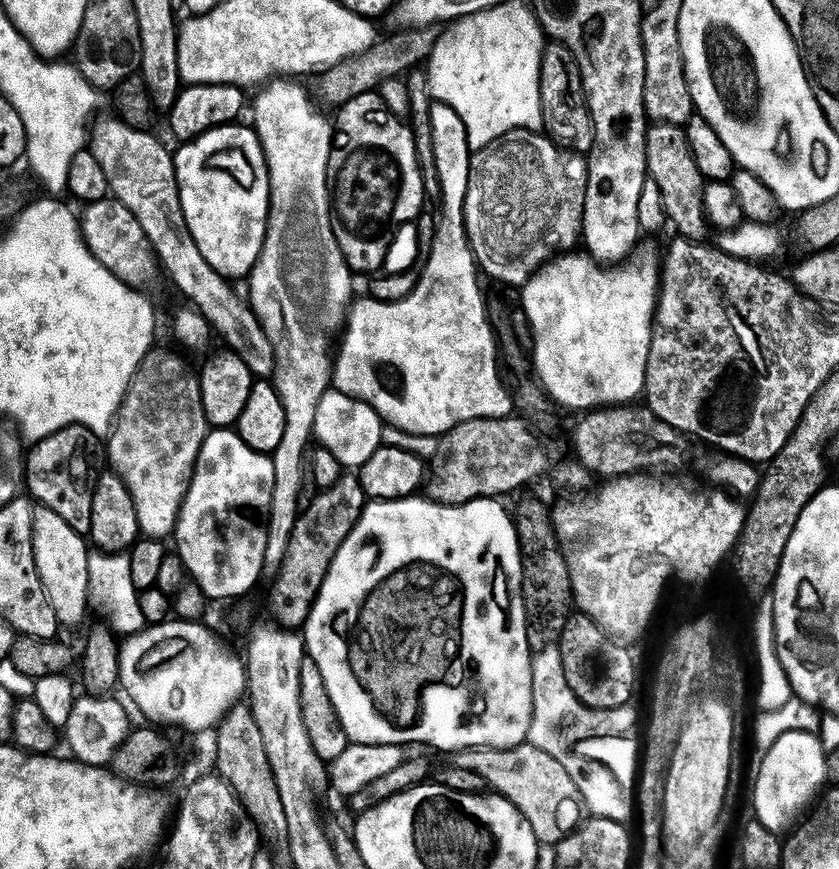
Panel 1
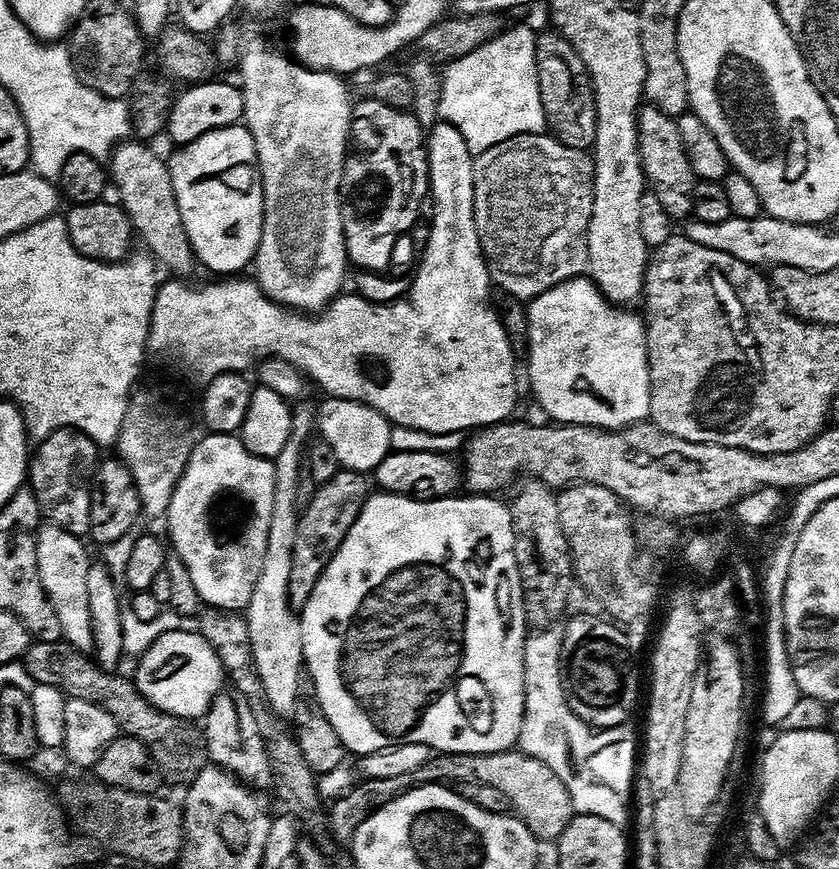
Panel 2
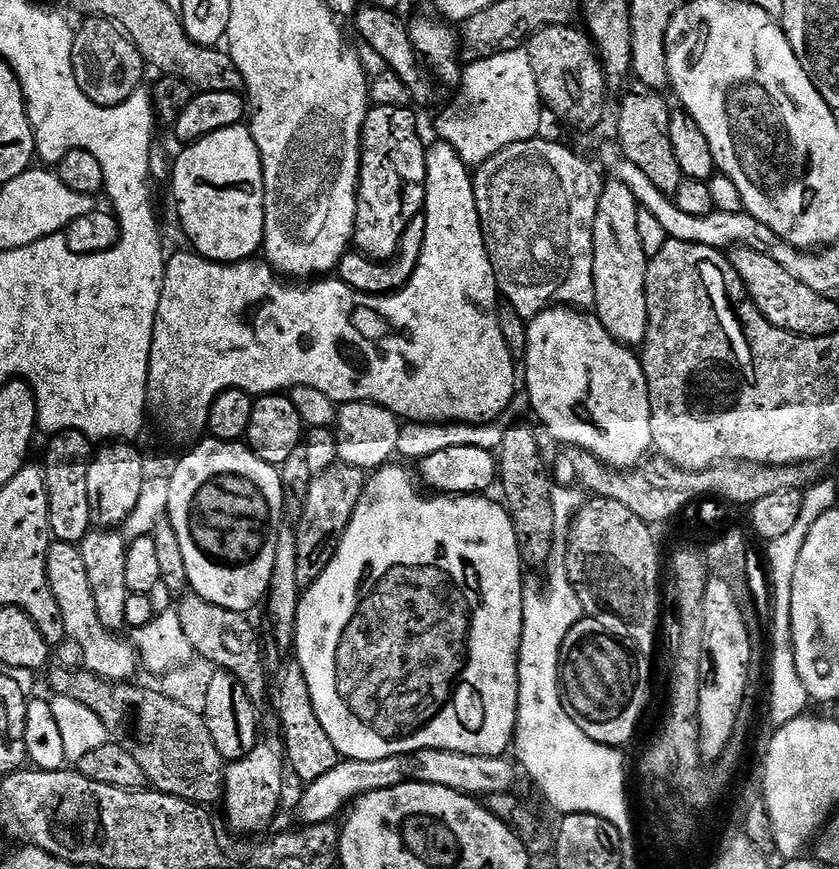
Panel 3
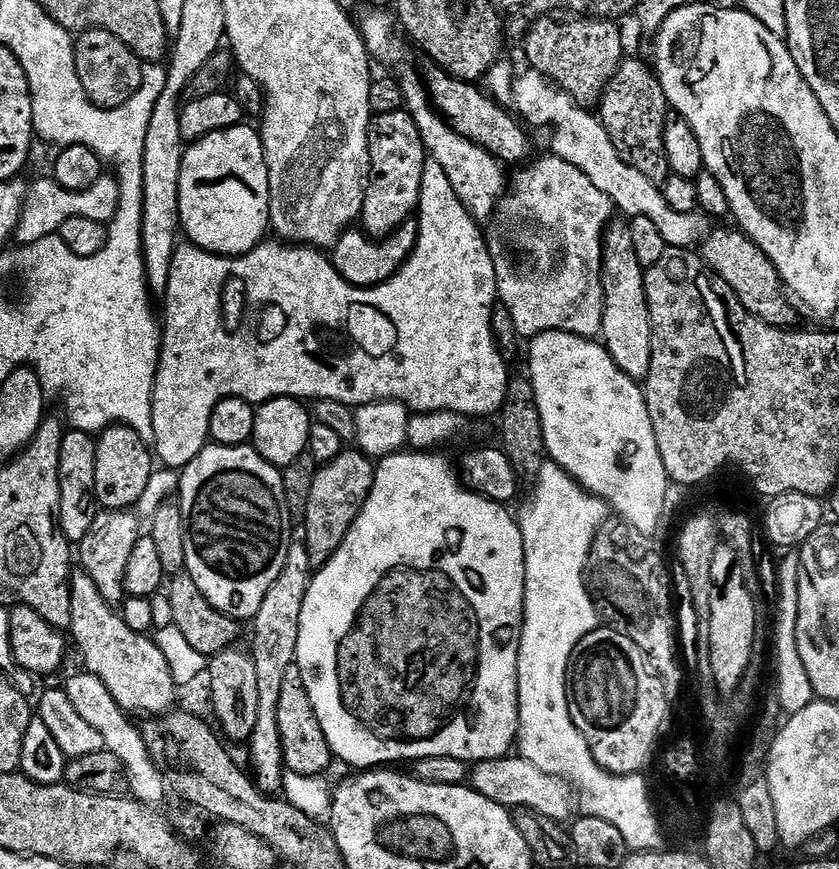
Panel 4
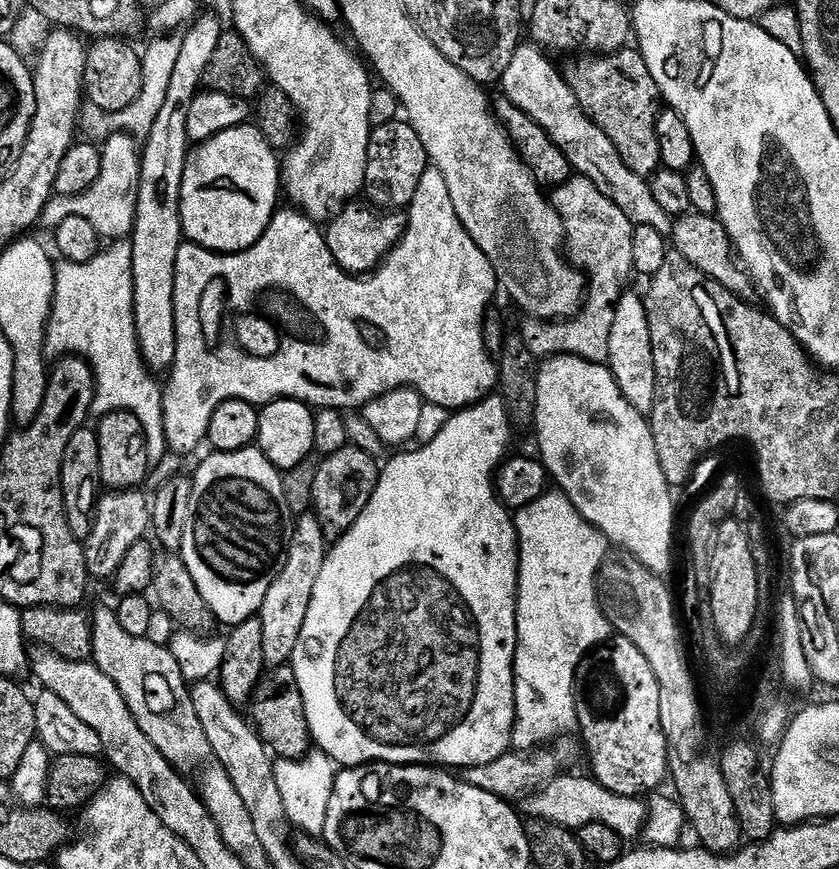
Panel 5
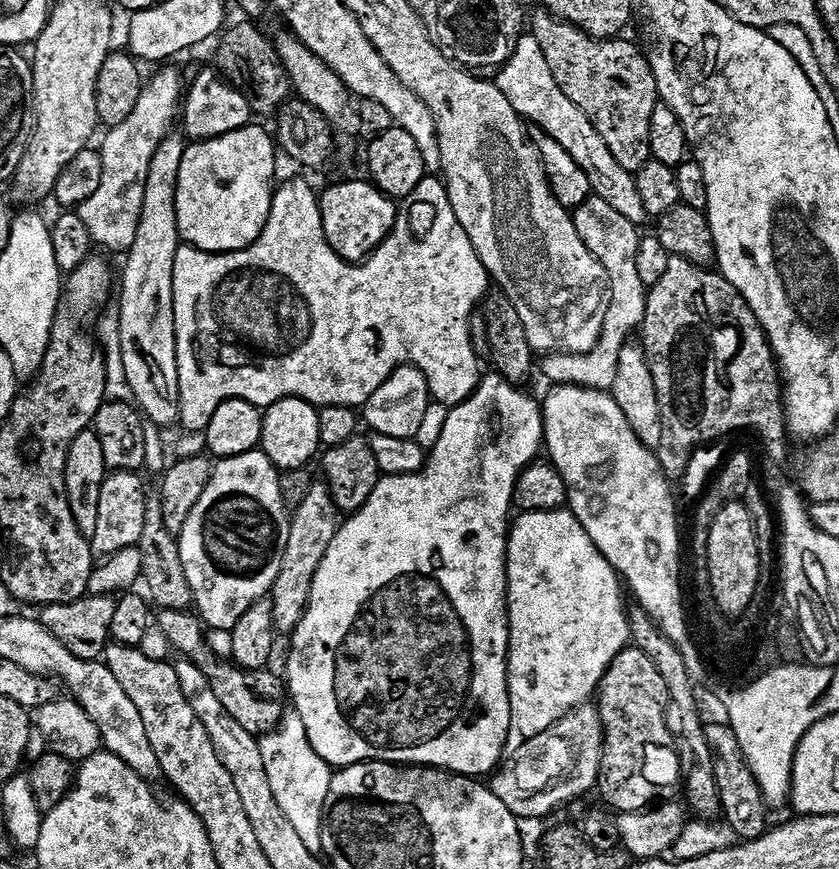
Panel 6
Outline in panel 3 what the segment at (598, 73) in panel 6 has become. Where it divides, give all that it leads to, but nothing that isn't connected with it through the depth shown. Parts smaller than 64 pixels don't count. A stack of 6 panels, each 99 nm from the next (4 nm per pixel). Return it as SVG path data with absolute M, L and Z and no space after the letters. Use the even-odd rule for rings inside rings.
M639 82L633 83L632 93L620 104L620 113L616 116L616 136L620 139L623 159L636 164L664 196L675 197L678 186L686 177L674 158L674 146L670 146L670 118L672 112L661 93Z

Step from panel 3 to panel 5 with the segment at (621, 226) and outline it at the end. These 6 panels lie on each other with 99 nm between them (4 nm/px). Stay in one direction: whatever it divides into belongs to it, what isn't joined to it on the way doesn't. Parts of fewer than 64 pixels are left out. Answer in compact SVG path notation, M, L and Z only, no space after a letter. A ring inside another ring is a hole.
M625 291L620 297L614 327L610 330L610 350L607 367L614 374L623 396L639 413L651 415L656 401L657 371L654 370L653 343L650 342L650 322L646 314L644 296L641 293Z

